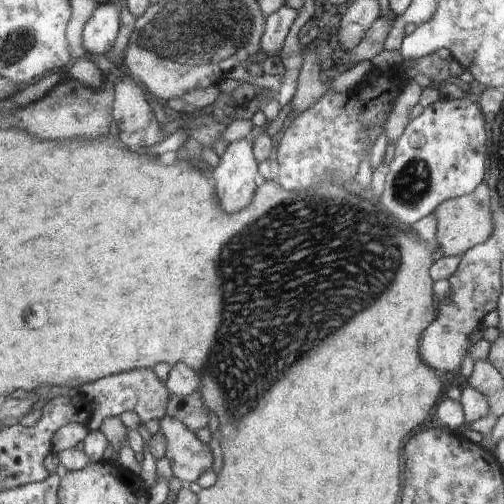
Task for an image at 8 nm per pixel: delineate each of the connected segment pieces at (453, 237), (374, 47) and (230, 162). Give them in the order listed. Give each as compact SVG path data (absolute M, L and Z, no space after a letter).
M485 181L467 195L441 202L433 212L437 222L435 240L446 257L458 257L473 246L486 242L493 229L491 192Z
M391 12L388 16L376 19L372 26L365 32L362 42L351 50L350 66L355 66L364 60L372 61L375 56L378 56L384 50L384 41L392 25L389 22L390 18L396 18Z
M251 136L230 143L220 157L220 163L214 167L212 180L216 182L216 194L226 214L244 210L258 188L256 176L260 182L260 175L254 160L253 143Z

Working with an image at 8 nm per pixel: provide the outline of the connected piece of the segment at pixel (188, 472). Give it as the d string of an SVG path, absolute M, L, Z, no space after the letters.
M166 415L159 420L160 431L166 438L166 458L173 474L188 486L211 470L213 457L210 447L198 439L198 433L184 426L177 418Z

